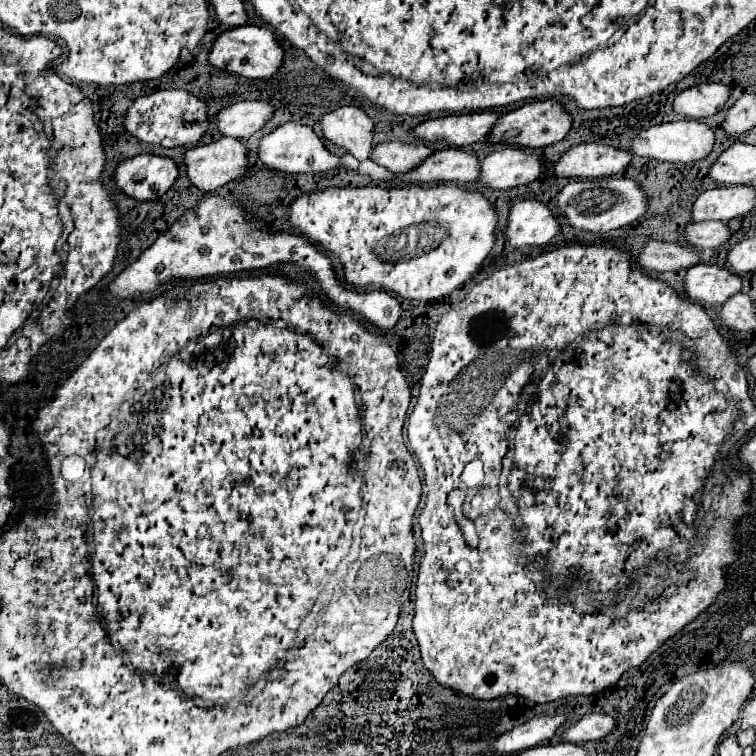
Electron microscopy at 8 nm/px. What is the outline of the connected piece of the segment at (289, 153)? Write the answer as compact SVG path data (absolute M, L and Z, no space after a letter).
M284 123L278 129L274 129L270 135L266 135L260 141L260 153L258 157L262 159L264 165L284 171L284 173L320 173L320 171L328 171L334 169L338 165L346 165L350 169L358 169L358 161L356 159L342 159L336 157L334 153L330 153L324 145L324 141L316 135L316 131L308 125L300 125L300 123Z

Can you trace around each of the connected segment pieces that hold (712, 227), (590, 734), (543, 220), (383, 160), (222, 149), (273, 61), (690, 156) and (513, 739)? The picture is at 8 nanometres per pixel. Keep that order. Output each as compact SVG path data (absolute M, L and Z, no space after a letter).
M702 221L702 223L690 223L684 235L688 245L696 249L718 249L720 245L728 243L732 231L722 221Z
M592 713L572 723L564 731L564 741L572 741L576 745L584 745L588 741L600 741L608 737L616 729L616 725L618 725L616 717L606 713Z
M526 199L512 207L510 223L506 227L506 243L512 247L522 245L548 245L560 233L558 217L540 201Z
M390 141L390 143L380 143L372 149L370 159L376 165L386 167L390 173L400 175L400 173L410 173L414 167L424 163L434 149L426 147L424 143L400 143L400 141Z
M220 137L208 145L186 151L188 177L194 187L212 193L248 171L248 149L234 137Z
M244 25L244 27L236 27L232 31L224 31L214 41L214 49L210 53L210 63L218 69L232 71L232 73L238 73L248 79L270 81L284 63L284 47L280 45L280 39L274 35L274 31L270 31L266 27L256 27L256 25Z
M682 119L674 123L664 123L658 127L650 127L648 131L640 133L632 141L632 149L640 157L652 157L658 161L668 161L668 163L690 163L690 161L700 161L710 155L714 147L714 129L708 127L702 121L694 119Z
M554 715L554 717L534 717L524 725L516 725L510 733L504 733L492 741L492 751L498 755L506 753L520 753L532 749L544 741L550 741L554 733L566 723L568 717Z

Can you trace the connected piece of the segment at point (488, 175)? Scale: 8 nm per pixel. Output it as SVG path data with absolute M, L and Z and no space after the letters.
M506 147L490 153L482 161L480 183L492 189L512 189L542 177L544 171L546 161L542 159L542 155Z

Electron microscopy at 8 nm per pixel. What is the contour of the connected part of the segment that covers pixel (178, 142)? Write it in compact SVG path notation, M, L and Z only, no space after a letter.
M160 89L148 97L138 97L128 109L124 127L130 135L138 137L144 143L162 145L162 147L188 147L196 145L208 133L208 105L194 97L188 91L178 89Z

